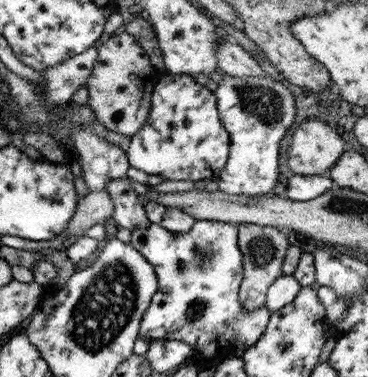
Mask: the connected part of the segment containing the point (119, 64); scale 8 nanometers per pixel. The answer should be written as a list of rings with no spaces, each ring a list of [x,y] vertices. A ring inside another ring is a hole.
[[[118,30],[111,34],[105,43],[98,45],[96,62],[86,81],[87,105],[94,119],[107,131],[129,138],[135,135],[146,122],[150,95],[159,76],[131,33]]]

